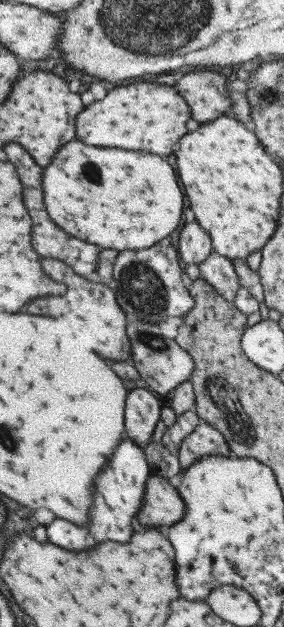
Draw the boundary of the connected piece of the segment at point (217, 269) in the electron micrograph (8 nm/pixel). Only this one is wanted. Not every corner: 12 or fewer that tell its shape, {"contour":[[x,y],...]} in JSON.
{"contour":[[213,251],[200,277],[233,303],[241,286],[233,261]]}

